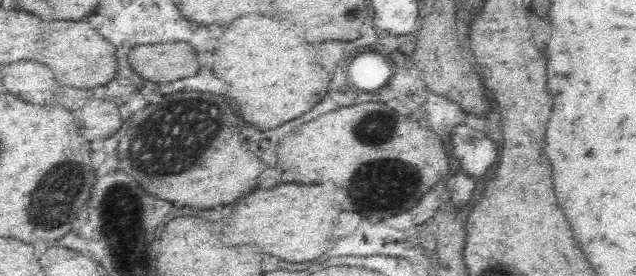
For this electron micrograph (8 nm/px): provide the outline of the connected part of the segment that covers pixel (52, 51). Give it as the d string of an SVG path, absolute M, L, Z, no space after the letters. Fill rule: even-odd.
M50 22L48 28L44 28L46 36L46 56L44 64L50 66L50 70L56 74L58 84L74 86L74 88L96 88L110 82L116 74L116 56L110 42L106 42L102 36L96 34L96 30L86 22Z

